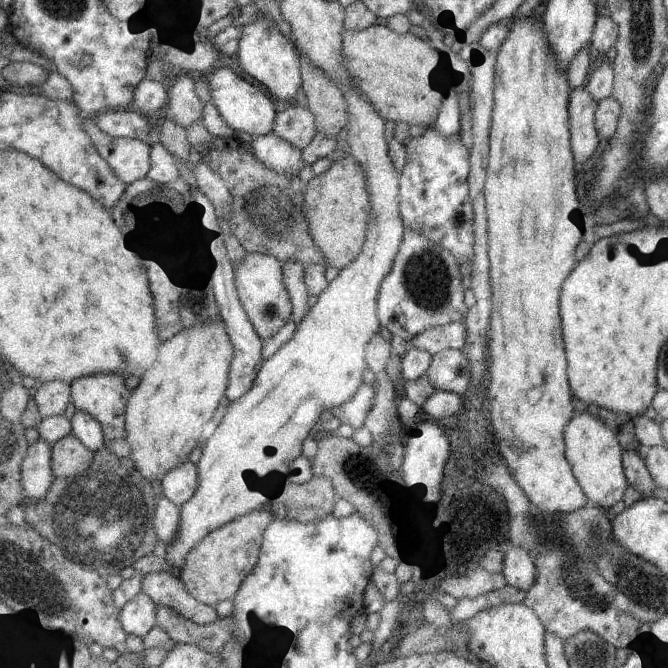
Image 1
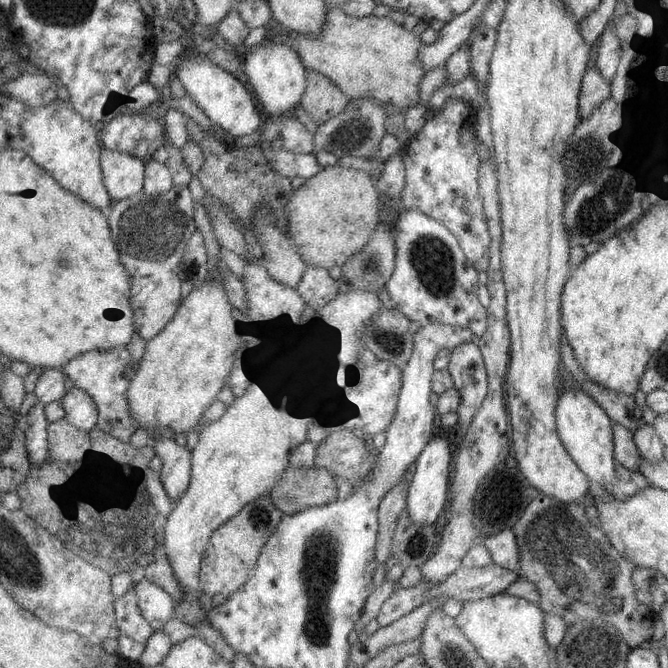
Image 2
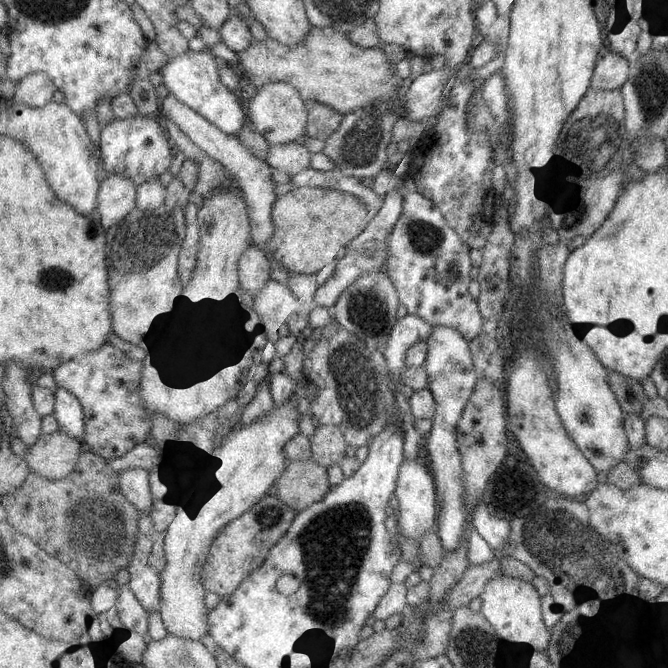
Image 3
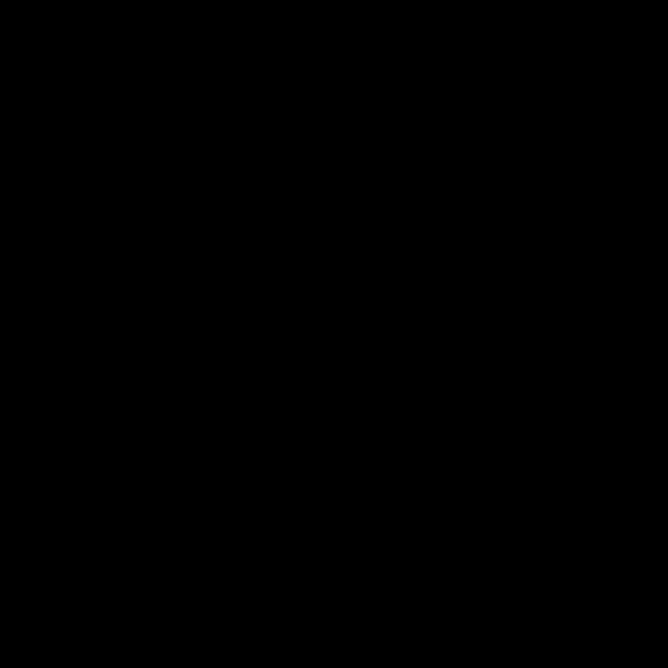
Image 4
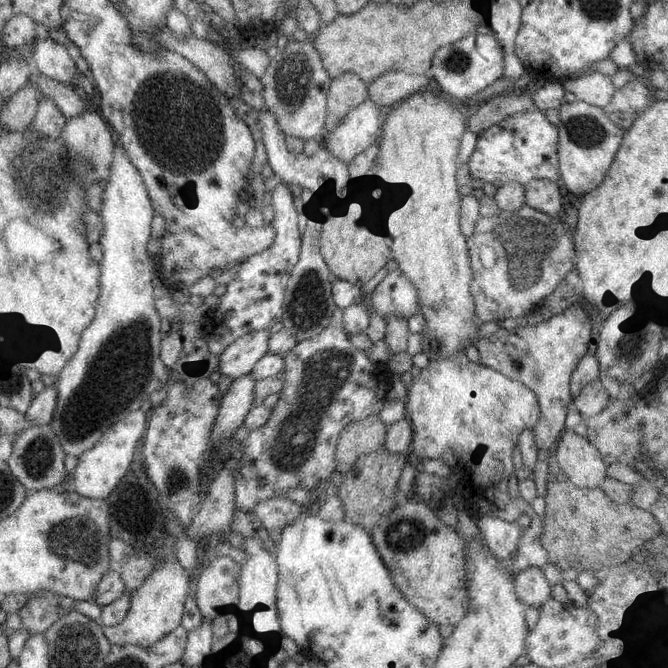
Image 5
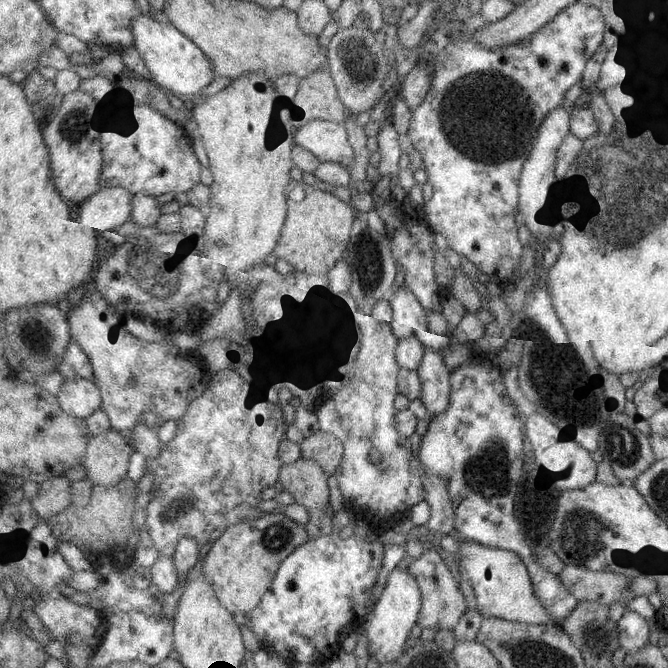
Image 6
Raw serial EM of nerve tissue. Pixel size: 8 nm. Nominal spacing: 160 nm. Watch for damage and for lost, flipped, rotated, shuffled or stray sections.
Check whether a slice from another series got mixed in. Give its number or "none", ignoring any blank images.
none

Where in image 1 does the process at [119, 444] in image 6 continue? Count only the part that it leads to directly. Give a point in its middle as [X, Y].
[70, 459]

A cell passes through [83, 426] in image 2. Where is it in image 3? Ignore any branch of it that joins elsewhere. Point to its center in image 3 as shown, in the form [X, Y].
[68, 412]

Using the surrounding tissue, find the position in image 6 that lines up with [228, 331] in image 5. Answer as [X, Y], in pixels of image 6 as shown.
[435, 306]

